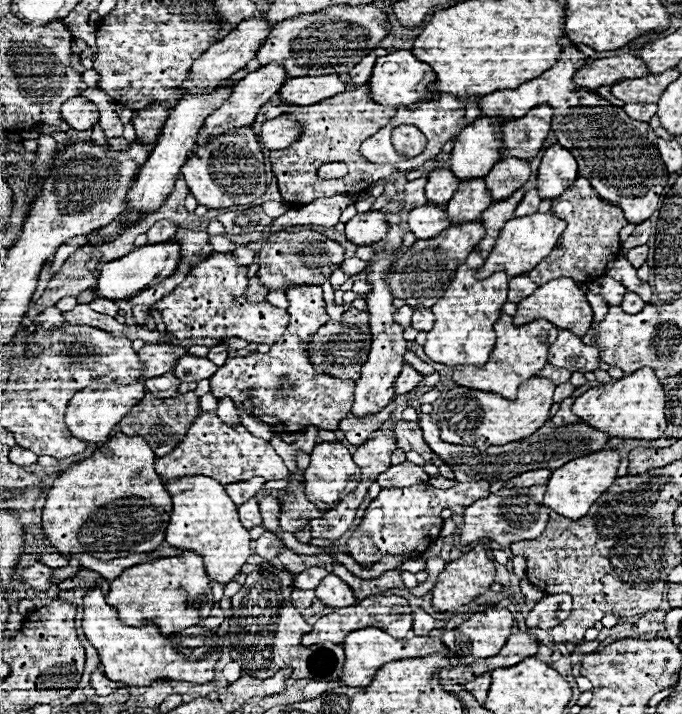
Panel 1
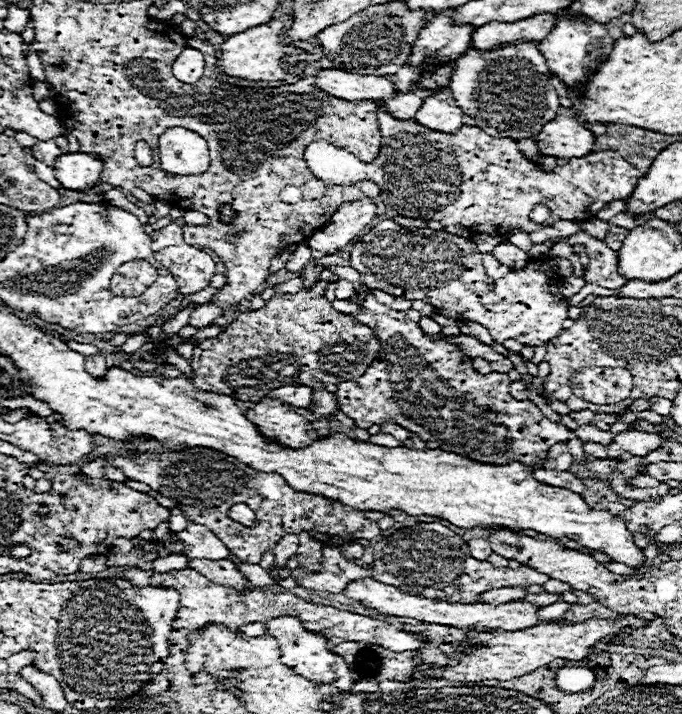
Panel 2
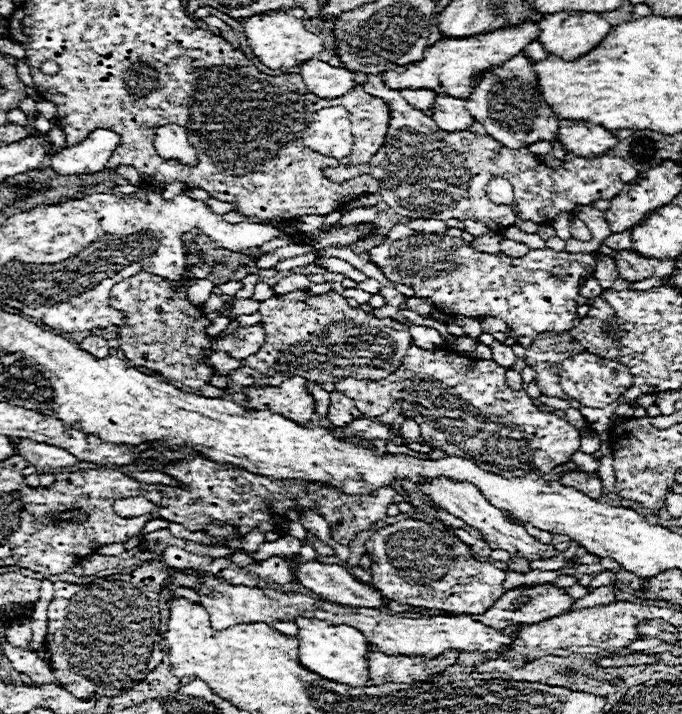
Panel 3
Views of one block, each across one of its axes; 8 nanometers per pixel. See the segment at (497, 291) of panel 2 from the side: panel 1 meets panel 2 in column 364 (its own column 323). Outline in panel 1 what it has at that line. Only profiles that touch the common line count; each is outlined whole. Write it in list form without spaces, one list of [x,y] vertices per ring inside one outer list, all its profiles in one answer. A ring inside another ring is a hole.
[[[300,230],[296,236],[290,232],[276,232],[268,236],[268,240],[262,244],[262,250],[258,252],[260,270],[256,276],[268,290],[284,292],[292,286],[322,286],[342,262],[344,248],[318,230]]]

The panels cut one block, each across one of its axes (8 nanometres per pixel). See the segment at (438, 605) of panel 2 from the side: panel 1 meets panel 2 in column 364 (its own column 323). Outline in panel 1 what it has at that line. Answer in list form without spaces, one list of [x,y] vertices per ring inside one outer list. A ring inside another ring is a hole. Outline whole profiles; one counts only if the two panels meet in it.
[[[328,574],[326,578],[320,580],[316,588],[316,596],[328,608],[346,608],[356,604],[356,598],[350,586],[336,574]]]

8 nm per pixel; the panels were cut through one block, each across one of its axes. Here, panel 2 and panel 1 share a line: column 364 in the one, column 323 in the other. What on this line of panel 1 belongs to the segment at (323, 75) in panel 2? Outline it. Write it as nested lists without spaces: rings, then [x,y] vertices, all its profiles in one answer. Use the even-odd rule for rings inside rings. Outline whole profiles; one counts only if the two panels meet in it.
[[[336,74],[300,76],[300,78],[288,78],[278,90],[278,96],[288,106],[310,106],[326,98],[332,98],[342,90],[344,90],[344,82],[340,82]]]

